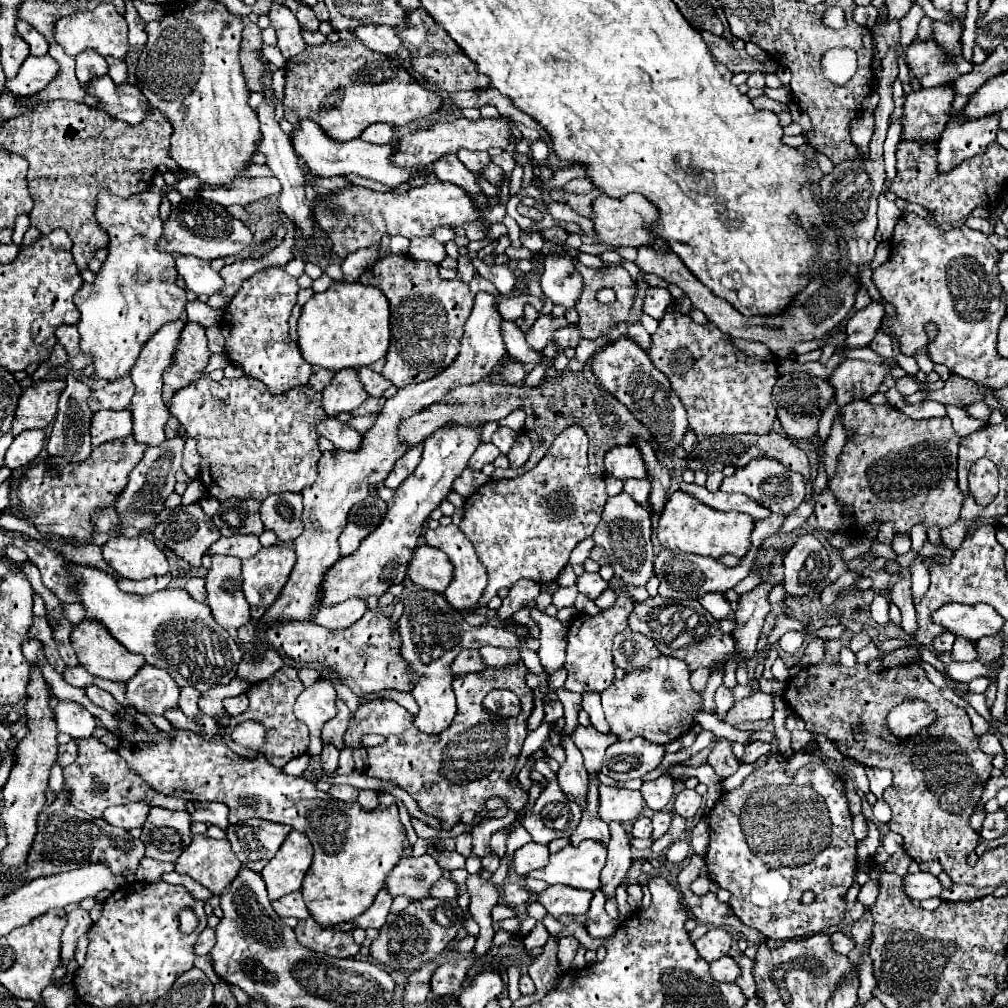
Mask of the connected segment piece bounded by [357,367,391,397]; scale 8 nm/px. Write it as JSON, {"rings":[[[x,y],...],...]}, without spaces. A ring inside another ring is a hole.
{"rings":[[[361,367],[361,369],[357,371],[357,375],[359,375],[359,381],[363,383],[365,391],[367,391],[369,395],[373,395],[373,397],[381,397],[383,391],[391,387],[389,381],[385,381],[379,373],[373,373],[369,367]]]}

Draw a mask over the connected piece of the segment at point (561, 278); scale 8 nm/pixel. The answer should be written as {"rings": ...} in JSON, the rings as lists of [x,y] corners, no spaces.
{"rings":[[[547,255],[545,271],[541,275],[543,293],[563,307],[575,307],[581,295],[581,275],[577,273],[569,255]]]}

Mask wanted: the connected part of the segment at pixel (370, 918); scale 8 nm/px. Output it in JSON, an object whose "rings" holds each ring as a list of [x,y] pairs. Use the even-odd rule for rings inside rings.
{"rings":[[[381,889],[379,895],[375,897],[375,903],[361,917],[355,919],[355,925],[361,927],[361,929],[369,929],[369,927],[379,929],[385,923],[387,915],[389,915],[391,903],[393,903],[393,897],[389,895],[389,891],[387,889]]]}

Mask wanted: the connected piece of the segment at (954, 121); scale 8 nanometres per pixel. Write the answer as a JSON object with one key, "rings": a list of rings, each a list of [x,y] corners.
{"rings":[[[961,113],[951,117],[937,149],[939,173],[947,173],[963,161],[985,153],[987,145],[995,141],[997,129],[997,117],[981,117],[981,121],[965,121]]]}

